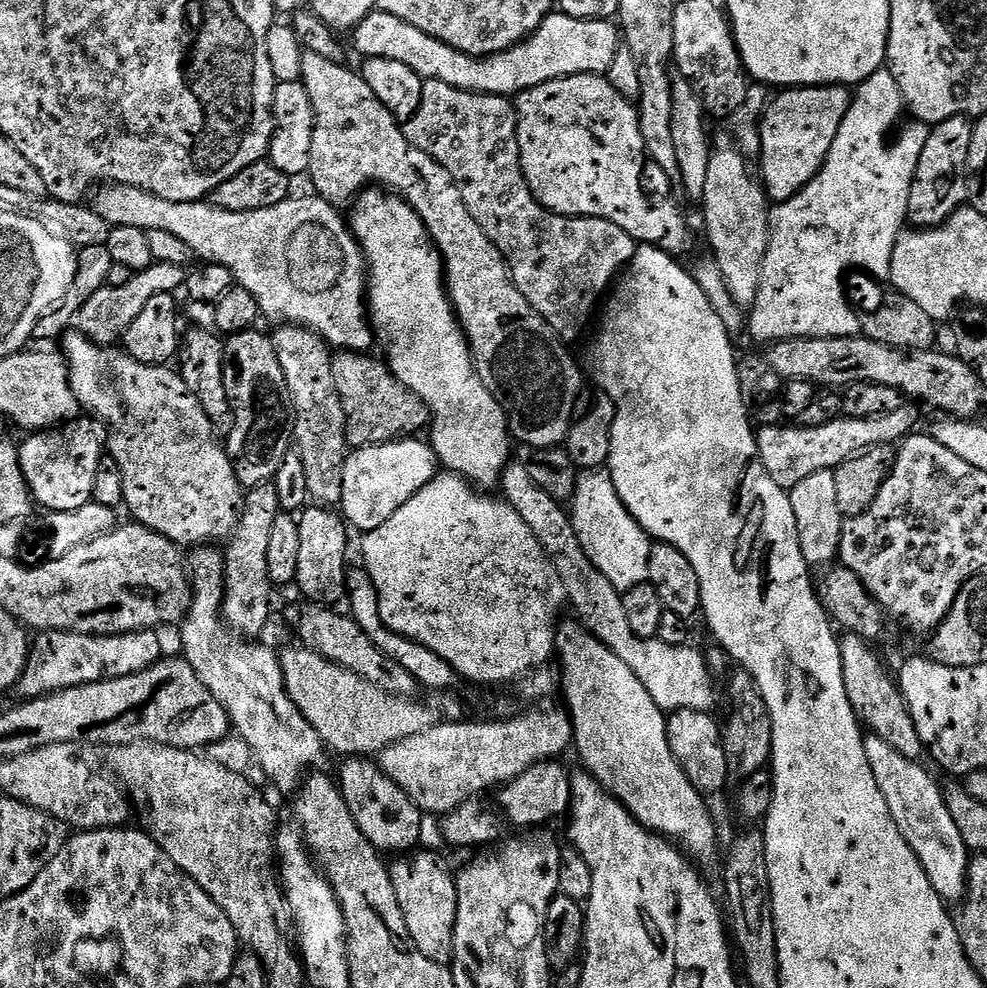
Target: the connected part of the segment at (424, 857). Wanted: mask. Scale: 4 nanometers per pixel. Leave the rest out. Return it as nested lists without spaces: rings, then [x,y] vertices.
[[[413,851],[411,854],[401,855],[391,861],[390,871],[394,882],[394,894],[398,894],[398,906],[402,910],[402,918],[406,918],[406,930],[410,930],[410,938],[418,950],[422,950],[425,958],[430,962],[448,966],[452,963],[454,954],[454,926],[458,914],[458,894],[456,893],[456,876],[448,869],[448,864],[436,852]]]

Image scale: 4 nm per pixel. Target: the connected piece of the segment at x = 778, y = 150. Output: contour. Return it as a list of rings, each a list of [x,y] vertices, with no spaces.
[[[842,84],[793,86],[779,94],[769,99],[760,117],[759,175],[772,202],[794,198],[820,173],[854,99]]]

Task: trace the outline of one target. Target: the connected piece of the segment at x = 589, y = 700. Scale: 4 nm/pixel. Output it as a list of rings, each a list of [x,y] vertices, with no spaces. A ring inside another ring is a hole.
[[[561,623],[556,629],[554,652],[558,660],[560,656],[558,684],[568,703],[566,711],[572,722],[574,748],[584,759],[583,767],[624,805],[643,828],[679,842],[697,865],[710,863],[716,856],[716,824],[704,805],[705,797],[690,782],[690,778],[682,774],[682,766],[678,766],[674,754],[670,754],[666,713],[658,707],[654,698],[650,698],[650,694],[646,694],[646,686],[638,682],[638,676],[622,662],[622,658],[618,658],[618,654],[614,654],[601,640],[591,636],[583,624]]]

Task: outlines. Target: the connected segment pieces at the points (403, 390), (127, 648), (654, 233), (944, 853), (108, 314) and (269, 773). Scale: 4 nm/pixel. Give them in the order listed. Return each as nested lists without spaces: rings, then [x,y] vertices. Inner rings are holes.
[[[340,350],[333,355],[332,369],[334,386],[338,386],[338,394],[344,403],[349,449],[407,440],[429,427],[430,413],[426,402],[422,402],[414,390],[402,386],[383,359],[375,360],[372,354],[363,352]]]
[[[156,630],[123,632],[117,636],[87,636],[77,632],[40,632],[31,641],[28,661],[20,675],[21,697],[48,696],[80,684],[97,684],[103,680],[138,674],[162,658],[160,635]]]
[[[603,75],[563,76],[542,86],[527,88],[515,97],[516,133],[520,165],[528,188],[542,208],[557,216],[605,220],[622,226],[637,245],[649,244],[667,256],[684,258],[692,248],[692,232],[684,216],[672,204],[651,204],[644,193],[646,153],[640,114],[633,101],[622,98]]]
[[[871,734],[864,737],[866,762],[870,762],[870,770],[874,774],[874,782],[878,782],[878,790],[882,790],[882,798],[886,798],[886,806],[890,806],[890,814],[910,850],[922,862],[922,870],[926,870],[926,878],[930,878],[930,886],[945,902],[959,901],[966,891],[968,883],[968,861],[970,853],[962,842],[962,834],[958,834],[958,826],[954,826],[954,818],[950,818],[950,810],[946,810],[944,793],[941,785],[916,760],[907,760],[890,742],[881,736]]]
[[[152,263],[146,270],[133,274],[130,282],[121,288],[102,287],[93,297],[82,306],[78,315],[79,331],[87,334],[93,341],[104,346],[112,346],[117,343],[130,330],[134,318],[142,314],[146,302],[158,294],[167,292],[176,294],[184,287],[185,269],[169,264]]]
[[[196,546],[191,549],[192,557],[186,560],[186,571],[190,577],[192,590],[192,605],[188,607],[188,614],[179,625],[180,644],[184,647],[183,659],[198,674],[198,678],[222,702],[228,715],[228,723],[234,729],[235,735],[245,740],[253,751],[256,763],[264,771],[264,779],[273,784],[280,792],[295,793],[299,789],[306,774],[311,773],[324,760],[326,749],[322,738],[306,718],[294,706],[290,694],[284,685],[279,655],[268,648],[263,648],[260,642],[249,642],[233,632],[222,619],[224,607],[224,552],[216,546]]]

